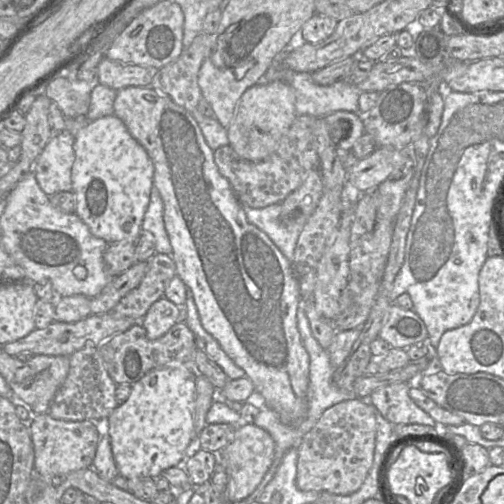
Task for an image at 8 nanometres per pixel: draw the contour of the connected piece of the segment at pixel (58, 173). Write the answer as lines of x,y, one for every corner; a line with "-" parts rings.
67,130
53,134
33,165
32,171
41,190
49,197
58,192
72,191
71,172
75,160
73,145
74,137

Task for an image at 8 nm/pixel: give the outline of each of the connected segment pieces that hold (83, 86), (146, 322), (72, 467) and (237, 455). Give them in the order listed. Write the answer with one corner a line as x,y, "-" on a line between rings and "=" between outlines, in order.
57,76
47,84
44,94
57,105
65,118
84,117
88,113
91,92
97,84
97,77
93,81
71,81
65,77
=
166,298
156,301
140,321
147,337
156,340
168,332
178,322
179,307
=
49,413
37,414
29,428
29,435
35,453
34,469
40,475
44,477
63,476
70,472
92,467
99,443
97,424
93,421
64,421
52,418
=
242,422
235,429
233,440
218,454
219,463
226,469
228,483
226,499
228,502
239,502
247,498
260,484
274,460
275,442
271,435
253,422

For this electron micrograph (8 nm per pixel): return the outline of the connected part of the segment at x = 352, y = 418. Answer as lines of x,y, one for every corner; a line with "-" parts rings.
355,398
326,409
297,444
297,487
302,491
349,495
362,486
373,460
376,444
375,406

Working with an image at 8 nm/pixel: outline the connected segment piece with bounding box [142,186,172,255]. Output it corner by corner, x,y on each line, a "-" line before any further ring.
153,186
142,222
142,234
152,237
156,253
172,255
172,246
164,225
163,211
163,200
158,189

